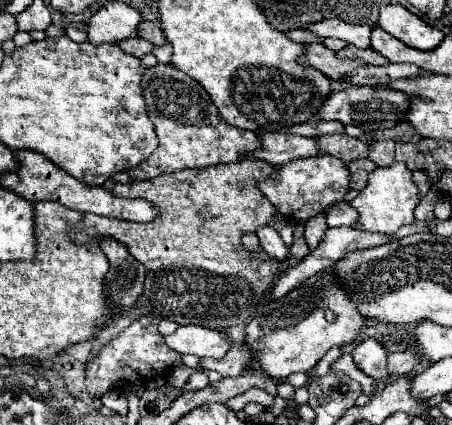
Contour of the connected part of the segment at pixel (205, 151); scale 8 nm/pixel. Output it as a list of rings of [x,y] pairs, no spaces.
[[[158,63],[154,67],[148,67],[142,75],[142,95],[160,143],[148,159],[144,159],[138,167],[128,169],[128,175],[136,181],[146,181],[162,173],[174,173],[186,167],[234,163],[240,161],[240,155],[260,147],[256,133],[242,131],[230,123],[224,123],[204,87],[200,87],[200,83],[172,65]]]

